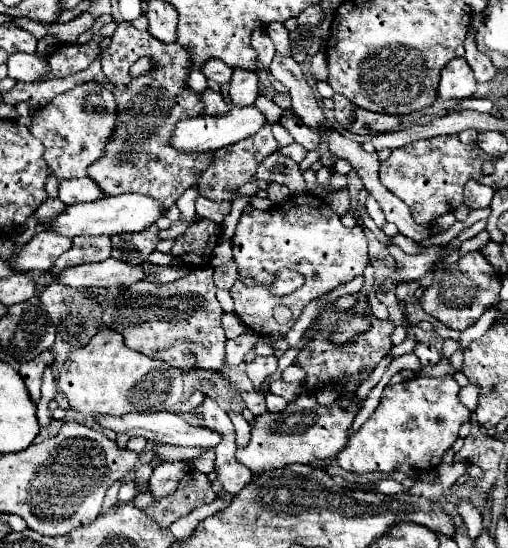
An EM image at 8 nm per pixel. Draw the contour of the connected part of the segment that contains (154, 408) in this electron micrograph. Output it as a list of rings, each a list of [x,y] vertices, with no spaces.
[[[103,328],[91,338],[87,346],[71,352],[69,358],[63,362],[63,366],[59,368],[59,376],[57,376],[57,390],[67,396],[69,406],[75,412],[81,412],[83,416],[89,416],[89,418],[123,416],[127,412],[143,412],[143,414],[145,412],[169,412],[183,398],[183,374],[167,366],[167,362],[145,358],[143,354],[129,350],[121,334]]]

